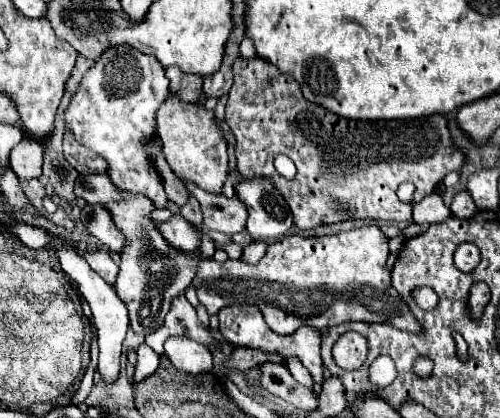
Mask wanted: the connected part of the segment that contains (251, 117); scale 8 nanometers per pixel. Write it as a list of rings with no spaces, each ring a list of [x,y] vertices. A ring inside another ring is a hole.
[[[259,56],[251,60],[237,58],[233,62],[233,78],[235,82],[229,90],[225,120],[237,140],[235,146],[237,170],[245,178],[251,176],[269,178],[287,200],[295,216],[295,226],[299,230],[311,230],[321,224],[343,222],[347,218],[409,222],[413,202],[419,202],[427,194],[435,192],[435,188],[443,182],[443,178],[449,172],[461,170],[463,166],[463,154],[453,146],[449,138],[447,118],[441,114],[415,120],[379,120],[379,122],[339,118],[333,112],[325,110],[323,106],[305,100],[299,90],[299,84],[291,76],[279,72],[273,64],[269,64]],[[277,154],[287,154],[291,160],[295,160],[297,176],[293,180],[287,180],[281,174],[277,174],[273,166],[273,158]],[[407,180],[415,184],[413,202],[401,202],[397,198],[399,184]]]

